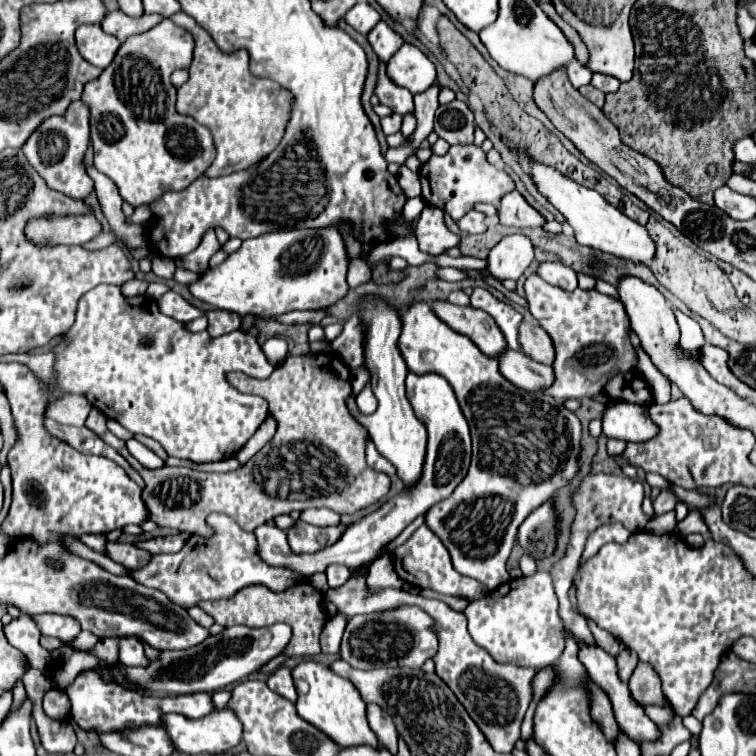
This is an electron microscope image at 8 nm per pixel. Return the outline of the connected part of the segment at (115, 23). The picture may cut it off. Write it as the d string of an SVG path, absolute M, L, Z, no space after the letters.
M120 10L108 12L102 20L102 30L108 34L114 34L118 40L126 40L132 34L146 32L148 28L156 26L160 20L164 20L160 14L142 14L140 18L132 18Z

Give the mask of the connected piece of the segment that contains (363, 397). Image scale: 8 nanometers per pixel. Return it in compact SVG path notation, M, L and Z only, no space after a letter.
M366 386L358 396L356 396L356 404L358 404L358 410L362 414L372 414L376 410L376 398L374 398L374 392L370 390L370 386Z

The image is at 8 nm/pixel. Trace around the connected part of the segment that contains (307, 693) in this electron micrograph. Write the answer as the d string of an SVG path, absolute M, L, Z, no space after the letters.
M300 662L294 670L294 684L298 690L296 710L298 716L316 726L320 732L324 732L332 742L336 742L340 748L350 748L358 744L366 746L380 746L376 734L372 732L368 720L366 720L366 704L358 690L348 682L346 678L340 678L330 672L328 666L318 662Z

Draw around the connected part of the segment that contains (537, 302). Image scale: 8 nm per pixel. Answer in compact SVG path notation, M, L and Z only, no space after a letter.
M532 274L524 282L524 294L530 304L532 316L550 334L556 360L552 364L556 380L546 392L556 400L596 396L604 390L604 384L618 372L630 372L638 366L636 348L630 342L630 324L624 312L624 304L614 298L600 294L598 290L576 288L574 292L560 290Z

